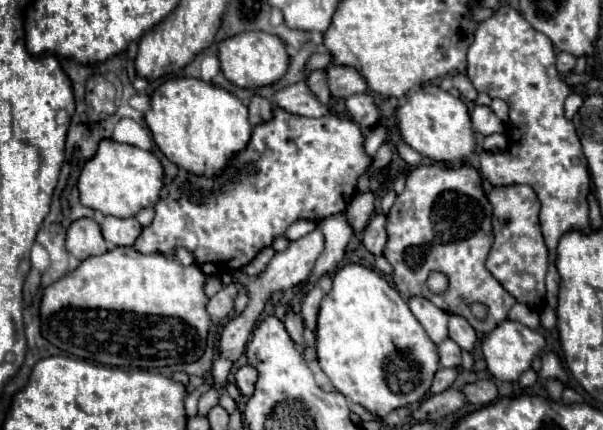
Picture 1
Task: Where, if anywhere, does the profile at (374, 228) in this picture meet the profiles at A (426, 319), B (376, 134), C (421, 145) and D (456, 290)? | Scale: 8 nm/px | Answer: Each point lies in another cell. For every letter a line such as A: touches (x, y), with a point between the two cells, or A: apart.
A: apart
B: apart
C: apart
D: touches (387, 235)

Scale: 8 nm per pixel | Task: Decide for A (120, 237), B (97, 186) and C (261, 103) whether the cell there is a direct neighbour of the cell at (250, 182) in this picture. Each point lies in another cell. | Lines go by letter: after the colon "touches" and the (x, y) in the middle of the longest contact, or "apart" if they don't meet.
A: touches (138, 237)
B: touches (160, 196)
C: touches (265, 121)

